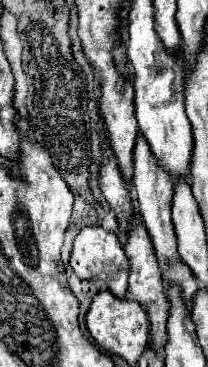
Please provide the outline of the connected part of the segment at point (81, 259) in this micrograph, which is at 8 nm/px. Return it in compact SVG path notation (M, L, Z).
M85 227L73 241L73 253L71 253L69 265L73 267L73 271L79 279L87 279L87 281L101 279L109 285L109 291L115 297L125 299L127 279L129 279L129 259L125 255L123 245L119 243L117 235L105 231L103 227Z

